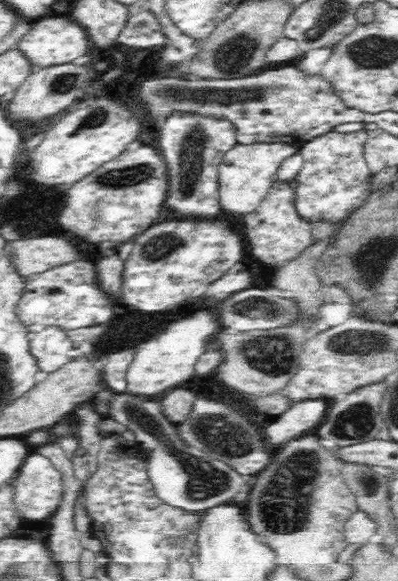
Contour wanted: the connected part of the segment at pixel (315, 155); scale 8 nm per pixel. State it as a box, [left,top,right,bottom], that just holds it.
[293,129,372,224]

